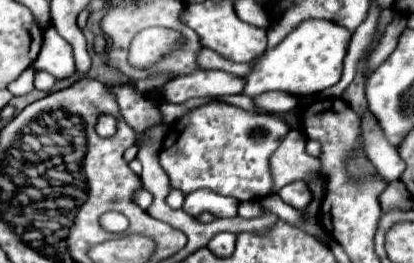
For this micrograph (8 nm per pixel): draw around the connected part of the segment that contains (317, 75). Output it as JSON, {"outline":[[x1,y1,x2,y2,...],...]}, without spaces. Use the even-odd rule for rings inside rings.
{"outline":[[303,20,289,36,285,36,285,40,281,44,277,44,271,50,267,50,265,54,261,54,261,58,257,58,253,62,251,72,245,76,245,88,243,88,241,94,255,98,257,94,263,94,267,90,283,90,287,94,293,94,293,96,303,98,303,96,317,94,317,92,321,92,325,88,331,88,341,78,343,58,347,54,349,40,351,40,349,30,337,26,335,22,327,22,327,20]]}

